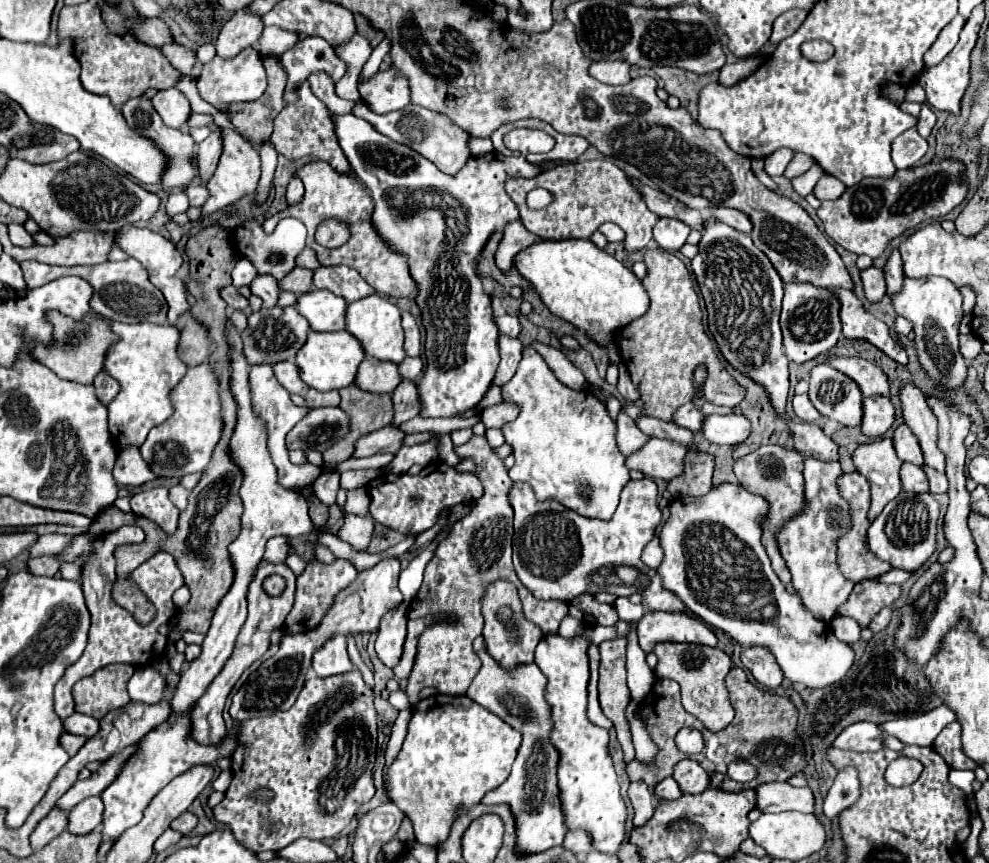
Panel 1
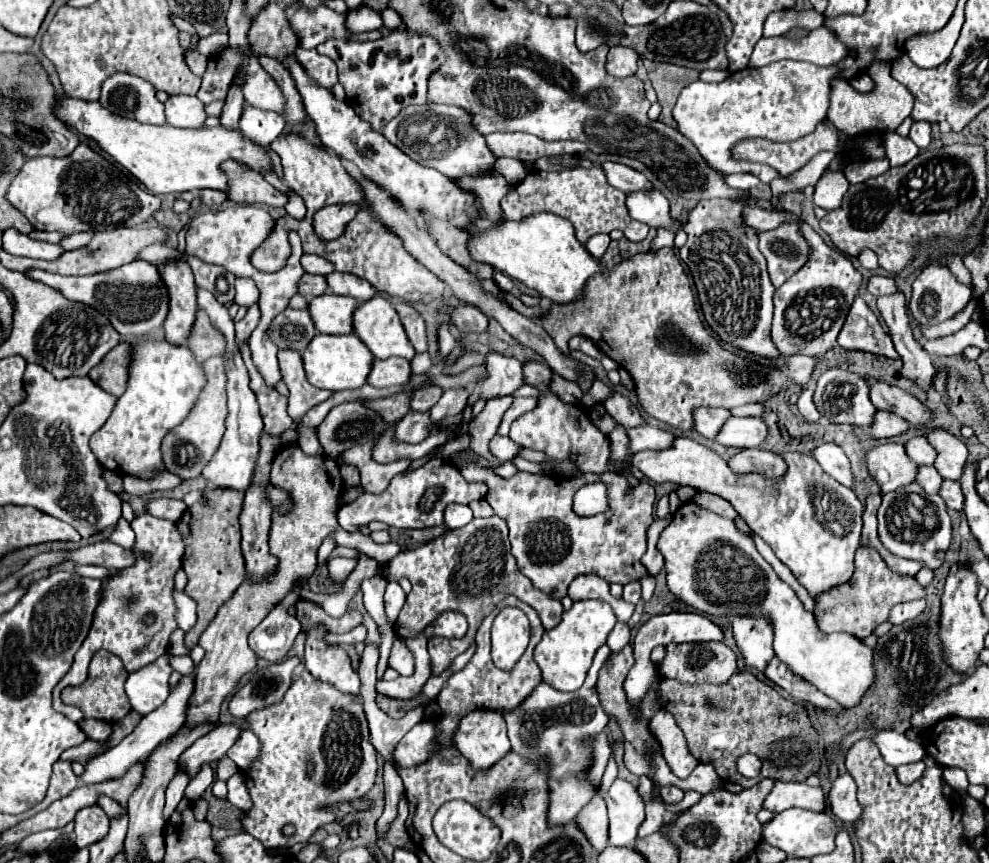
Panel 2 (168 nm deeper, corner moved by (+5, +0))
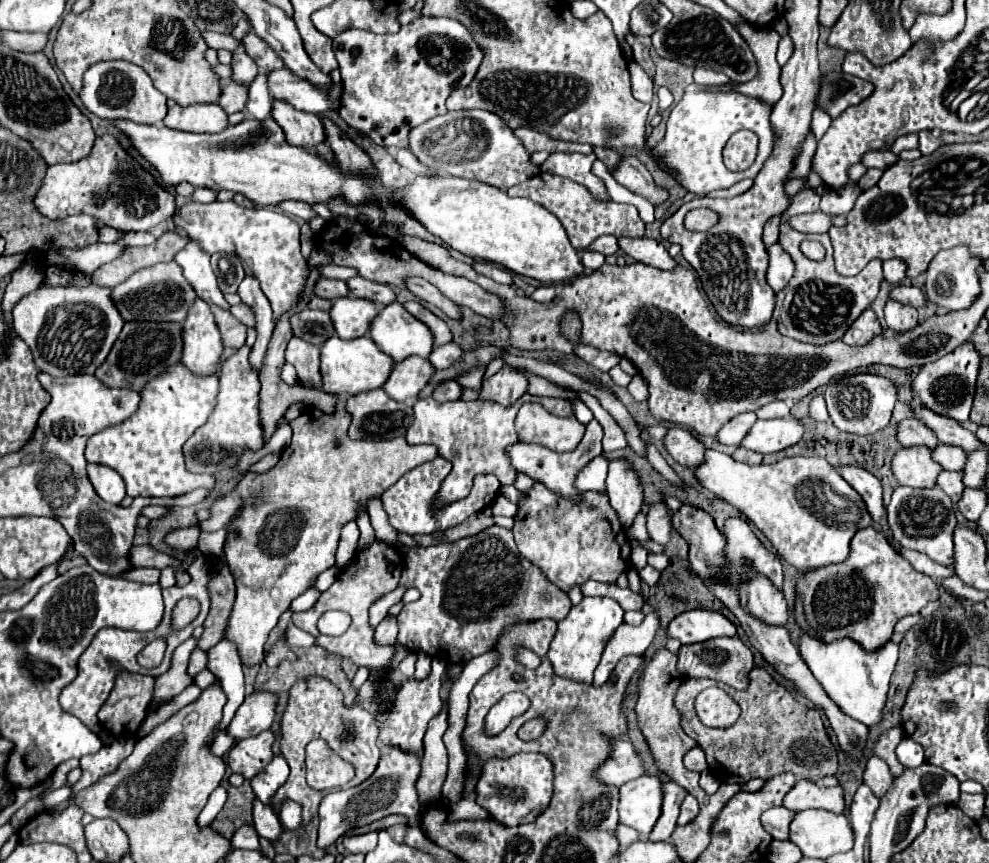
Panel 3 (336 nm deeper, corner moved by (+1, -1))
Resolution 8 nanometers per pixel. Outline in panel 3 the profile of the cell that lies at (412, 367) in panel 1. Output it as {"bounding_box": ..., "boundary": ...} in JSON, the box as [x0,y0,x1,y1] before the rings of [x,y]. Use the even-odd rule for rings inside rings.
{"bounding_box":[428,342,464,370],"boundary":[[[448,342],[448,344],[444,344],[444,346],[434,348],[434,352],[430,354],[428,360],[432,362],[434,368],[446,370],[446,368],[450,368],[452,364],[456,364],[458,360],[462,360],[462,356],[464,356],[464,348],[462,348],[460,344],[456,344],[456,342]]]}

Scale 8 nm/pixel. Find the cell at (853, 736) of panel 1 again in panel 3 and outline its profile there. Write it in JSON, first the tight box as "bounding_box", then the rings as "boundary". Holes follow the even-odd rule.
{"bounding_box":[896,738,924,768],"boundary":[[[904,738],[898,748],[896,748],[896,756],[900,760],[900,764],[904,764],[904,768],[918,768],[920,764],[924,764],[924,752],[922,746],[916,744],[910,738]]]}

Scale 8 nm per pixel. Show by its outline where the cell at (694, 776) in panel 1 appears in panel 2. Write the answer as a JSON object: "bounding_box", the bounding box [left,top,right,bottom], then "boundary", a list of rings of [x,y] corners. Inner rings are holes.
{"bounding_box":[650,711,698,779],"boundary":[[[658,711],[652,721],[650,721],[650,729],[656,737],[656,741],[662,747],[662,757],[666,759],[670,771],[678,777],[678,779],[686,779],[694,767],[698,765],[698,761],[690,755],[688,747],[686,747],[686,739],[682,729],[676,725],[674,717],[666,711]]]}

